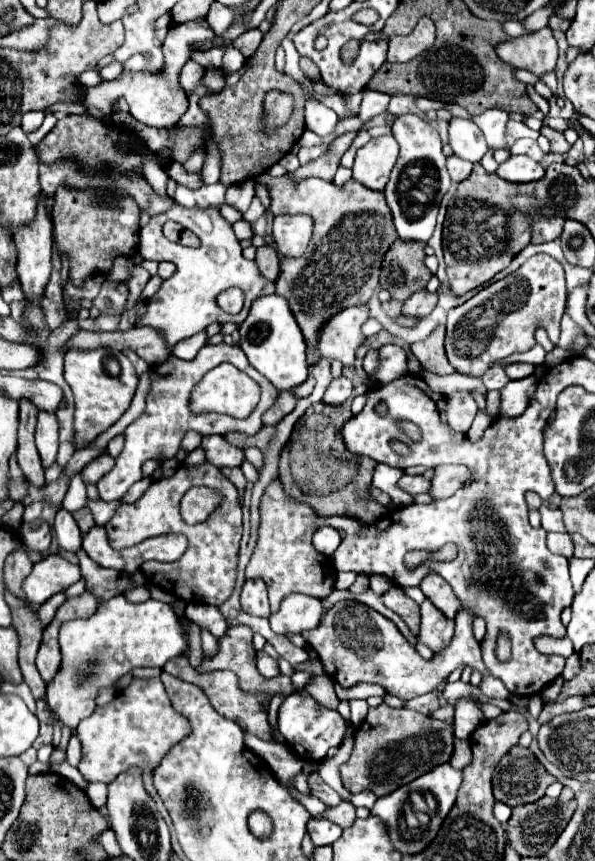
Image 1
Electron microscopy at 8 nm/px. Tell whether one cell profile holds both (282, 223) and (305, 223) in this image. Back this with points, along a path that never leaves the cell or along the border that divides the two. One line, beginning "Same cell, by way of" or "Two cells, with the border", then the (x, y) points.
Same cell, by way of (293, 226)

